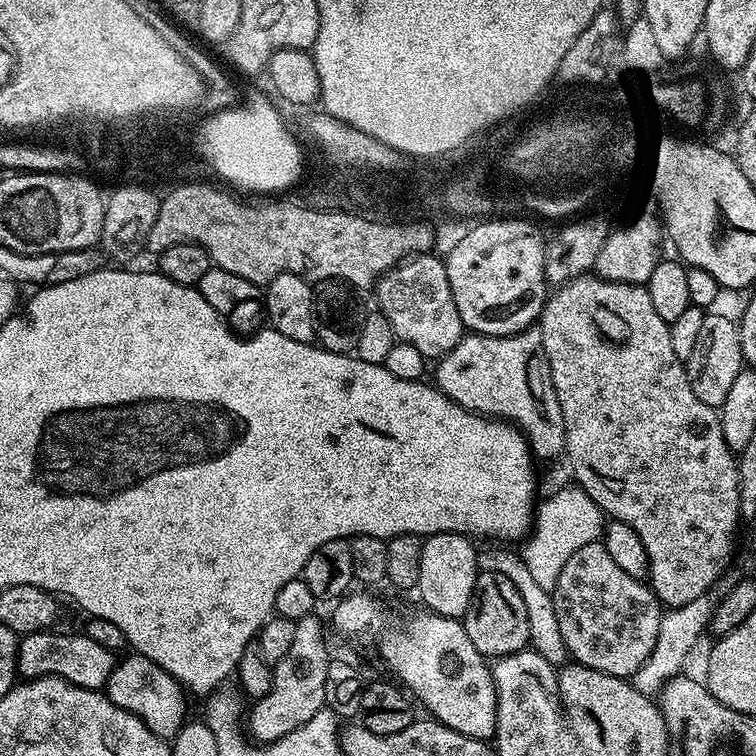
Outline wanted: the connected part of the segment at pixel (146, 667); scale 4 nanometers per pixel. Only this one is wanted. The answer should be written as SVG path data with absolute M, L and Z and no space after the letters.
M128 654L125 660L121 659L108 678L106 695L110 702L114 702L114 706L122 706L122 710L134 714L163 740L171 741L186 723L184 715L188 712L189 697L184 685L145 656Z

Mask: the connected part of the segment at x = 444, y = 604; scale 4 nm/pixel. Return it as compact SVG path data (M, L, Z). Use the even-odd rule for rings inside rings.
M439 532L427 537L422 546L422 567L418 569L416 588L424 599L423 607L438 616L463 617L474 599L478 569L477 546L458 532Z

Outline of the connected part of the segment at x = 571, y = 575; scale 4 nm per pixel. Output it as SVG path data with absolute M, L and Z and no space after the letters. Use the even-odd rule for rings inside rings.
M603 542L588 544L574 551L566 560L551 595L559 634L575 663L590 666L602 674L631 678L646 658L650 658L650 650L654 650L654 642L658 642L662 605L643 579L626 574L626 570L618 567L618 562L610 558Z

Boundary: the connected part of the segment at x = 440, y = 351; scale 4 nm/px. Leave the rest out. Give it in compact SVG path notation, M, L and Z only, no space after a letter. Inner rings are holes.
M421 254L403 260L401 264L391 268L385 276L376 281L375 292L375 307L392 327L397 341L414 346L414 350L418 350L426 358L439 358L446 355L450 350L454 350L454 346L458 346L458 342L466 334L458 308L454 306L454 296L450 294L450 278L446 274L444 260L436 257L436 254Z

